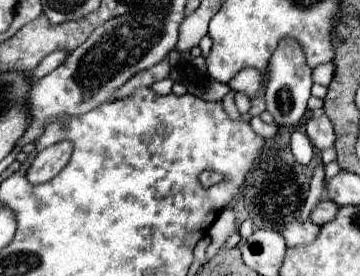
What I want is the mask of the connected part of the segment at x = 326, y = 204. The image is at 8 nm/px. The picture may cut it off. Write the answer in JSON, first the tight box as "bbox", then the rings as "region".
{"bbox":[310,200,338,226],"region":[[[320,200],[320,202],[316,204],[316,208],[312,210],[312,214],[310,214],[310,220],[312,220],[314,224],[322,226],[324,222],[330,222],[330,220],[336,216],[336,212],[338,212],[338,206],[336,206],[334,202],[330,202],[330,200]]]}

